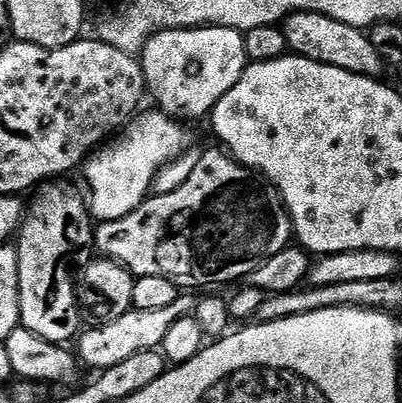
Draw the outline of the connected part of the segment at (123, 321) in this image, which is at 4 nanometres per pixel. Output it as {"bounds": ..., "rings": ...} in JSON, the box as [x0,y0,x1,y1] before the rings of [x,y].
{"bounds":[78,293,198,372],"rings":[[[181,293],[180,298],[174,300],[174,304],[170,304],[166,308],[157,308],[154,312],[130,309],[122,316],[118,316],[118,320],[93,325],[93,330],[85,329],[78,338],[78,343],[80,342],[79,361],[84,361],[92,372],[99,372],[114,368],[114,364],[122,364],[122,360],[126,360],[130,356],[138,356],[138,352],[160,348],[163,340],[166,339],[166,332],[178,320],[182,320],[183,317],[191,315],[195,311],[198,298],[197,295],[192,294],[195,293]]]}

